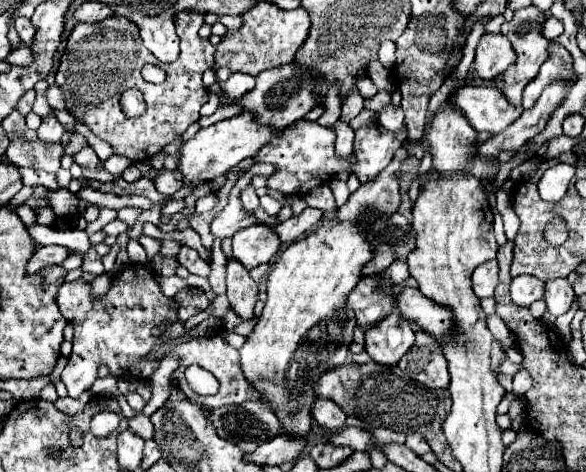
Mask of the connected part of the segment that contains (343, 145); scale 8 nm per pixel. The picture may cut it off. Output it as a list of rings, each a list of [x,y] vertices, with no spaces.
[[[338,120],[332,128],[334,128],[336,134],[338,134],[336,154],[338,154],[338,156],[348,156],[348,154],[352,152],[352,144],[354,144],[354,130],[352,130],[346,122],[342,122],[342,120]]]

